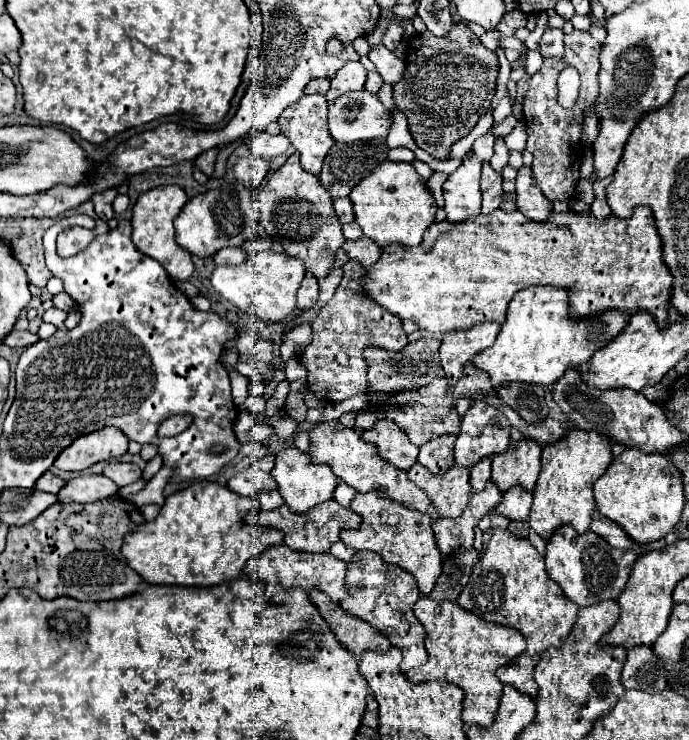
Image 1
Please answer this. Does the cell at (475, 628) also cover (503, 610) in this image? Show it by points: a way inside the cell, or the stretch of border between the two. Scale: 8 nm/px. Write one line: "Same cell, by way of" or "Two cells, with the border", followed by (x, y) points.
Two cells, with the border (456, 602), (460, 608), (473, 613), (473, 615), (483, 619), (483, 621), (516, 629), (523, 635), (526, 643)

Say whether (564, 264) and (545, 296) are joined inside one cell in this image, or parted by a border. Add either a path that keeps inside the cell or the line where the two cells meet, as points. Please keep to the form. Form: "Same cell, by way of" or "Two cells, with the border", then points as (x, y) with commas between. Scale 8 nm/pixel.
Two cells, with the border (501, 326), (505, 324), (506, 312), (515, 293), (534, 286), (552, 285), (552, 288), (567, 289), (569, 292), (568, 312), (572, 320), (597, 316)

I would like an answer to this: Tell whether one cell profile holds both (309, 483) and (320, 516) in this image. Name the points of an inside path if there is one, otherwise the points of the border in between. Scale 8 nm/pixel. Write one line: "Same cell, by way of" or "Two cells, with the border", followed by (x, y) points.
Two cells, with the border (285, 504), (287, 504), (287, 507), (293, 513), (301, 514), (310, 512), (310, 510), (312, 508), (315, 508), (317, 505), (332, 500)

